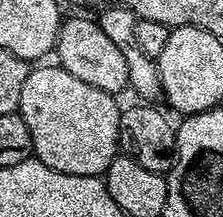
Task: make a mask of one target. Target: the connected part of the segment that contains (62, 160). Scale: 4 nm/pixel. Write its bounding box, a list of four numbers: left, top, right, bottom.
[18,64,121,177]

